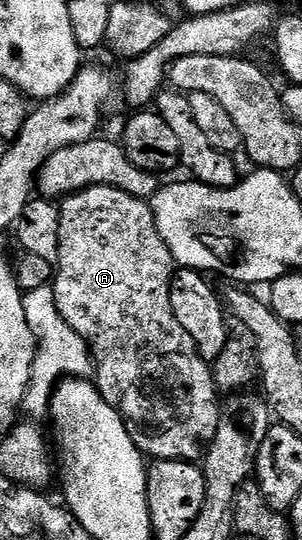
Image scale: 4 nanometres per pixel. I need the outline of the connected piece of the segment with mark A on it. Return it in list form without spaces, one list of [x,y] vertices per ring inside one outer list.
[[[108,186],[86,188],[83,192],[76,192],[73,196],[67,196],[61,201],[60,254],[58,255],[52,287],[56,306],[60,310],[64,322],[68,322],[68,326],[72,326],[72,330],[76,330],[76,334],[80,334],[80,338],[84,338],[84,342],[90,346],[90,355],[94,357],[94,372],[96,377],[98,376],[98,380],[96,379],[98,392],[113,408],[117,408],[122,419],[126,421],[128,434],[134,439],[139,450],[147,457],[154,460],[189,460],[194,462],[203,455],[204,449],[213,440],[218,424],[224,418],[224,412],[220,407],[220,400],[218,404],[220,393],[218,387],[214,384],[214,373],[211,365],[203,356],[198,354],[196,342],[192,342],[192,334],[188,334],[188,330],[184,330],[184,326],[180,326],[180,322],[176,322],[176,314],[172,314],[170,281],[174,279],[175,271],[174,259],[168,250],[168,246],[160,238],[158,227],[154,221],[153,207],[147,201],[137,200],[132,194],[128,194],[124,190],[116,190]]]

